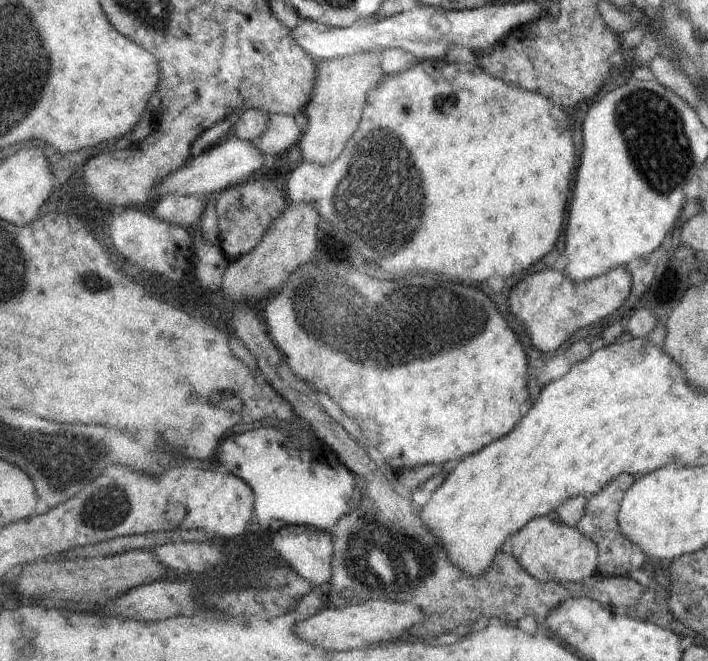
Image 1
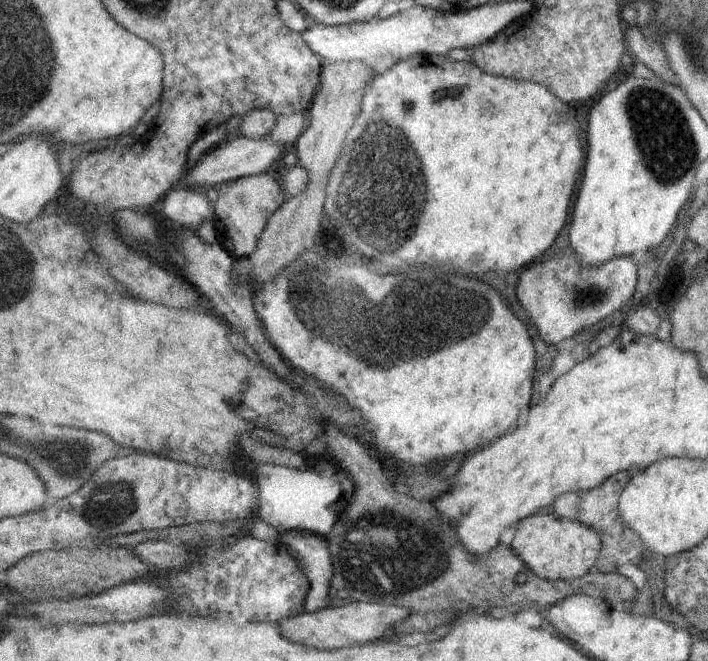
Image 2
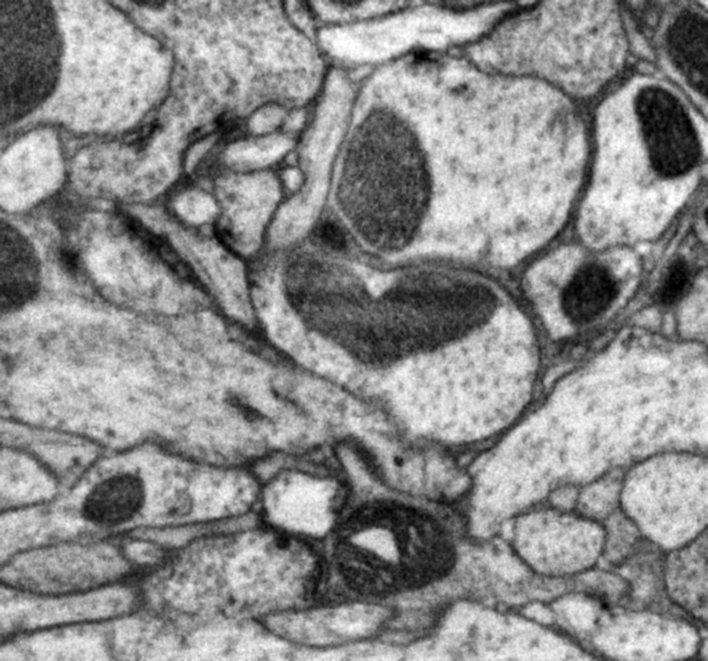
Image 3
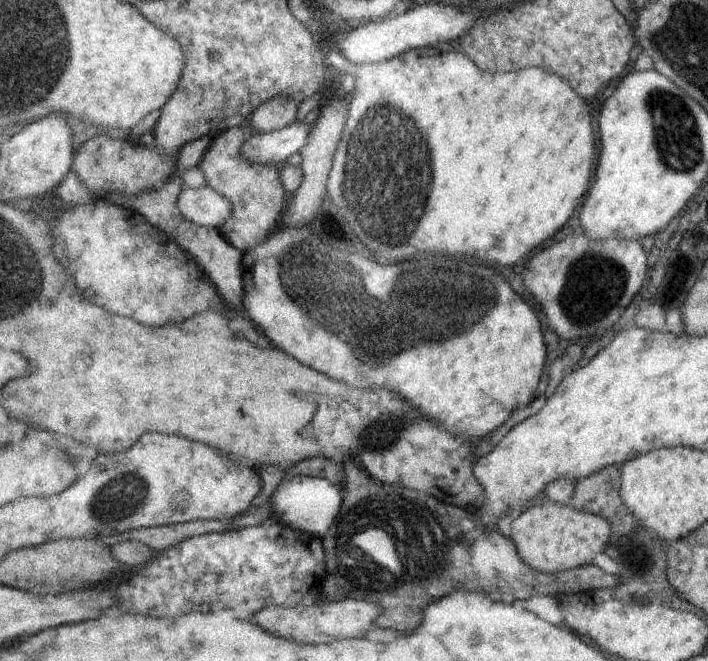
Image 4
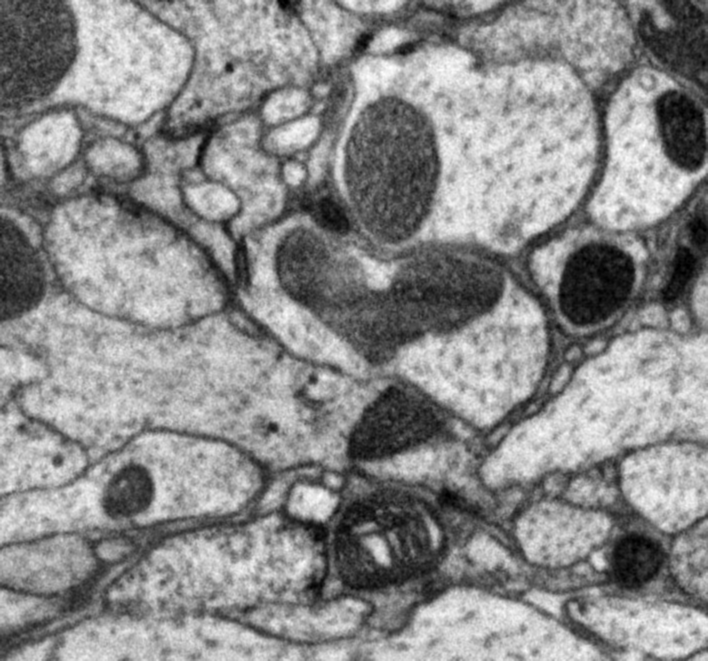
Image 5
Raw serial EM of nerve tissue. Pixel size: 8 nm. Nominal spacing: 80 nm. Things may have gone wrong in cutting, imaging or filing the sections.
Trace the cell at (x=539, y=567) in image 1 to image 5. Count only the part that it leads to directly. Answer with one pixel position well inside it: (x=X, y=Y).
(x=553, y=534)

